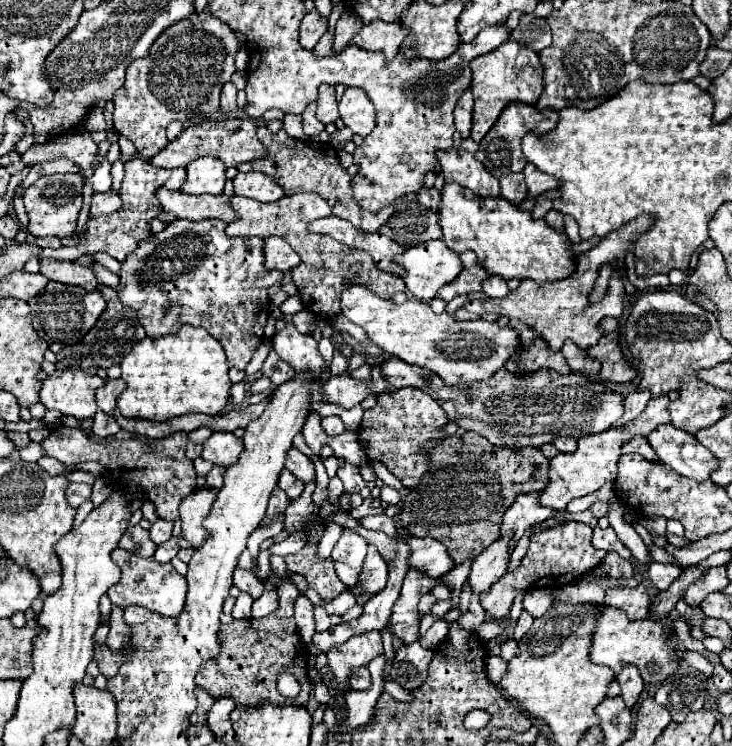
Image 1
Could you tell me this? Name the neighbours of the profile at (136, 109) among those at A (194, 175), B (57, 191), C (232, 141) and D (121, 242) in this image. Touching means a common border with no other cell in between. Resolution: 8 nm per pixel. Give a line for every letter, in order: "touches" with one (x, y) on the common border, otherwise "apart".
A: apart
B: apart
C: touches (159, 151)
D: touches (142, 157)

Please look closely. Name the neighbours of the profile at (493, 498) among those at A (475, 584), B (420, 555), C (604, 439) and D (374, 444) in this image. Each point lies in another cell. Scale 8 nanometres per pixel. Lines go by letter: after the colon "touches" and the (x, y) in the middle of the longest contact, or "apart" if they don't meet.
A: touches (484, 548)
B: touches (438, 541)
C: touches (547, 476)
D: touches (427, 460)

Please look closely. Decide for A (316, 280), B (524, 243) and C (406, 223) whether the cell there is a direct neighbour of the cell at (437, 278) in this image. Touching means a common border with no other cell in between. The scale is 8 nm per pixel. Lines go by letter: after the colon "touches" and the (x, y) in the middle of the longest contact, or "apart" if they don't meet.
A: touches (403, 282)
B: touches (449, 247)
C: touches (424, 242)

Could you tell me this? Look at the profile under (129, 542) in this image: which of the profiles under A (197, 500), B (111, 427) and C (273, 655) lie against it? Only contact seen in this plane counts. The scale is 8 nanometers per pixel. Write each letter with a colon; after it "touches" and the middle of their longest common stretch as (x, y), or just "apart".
A: apart
B: apart
C: apart

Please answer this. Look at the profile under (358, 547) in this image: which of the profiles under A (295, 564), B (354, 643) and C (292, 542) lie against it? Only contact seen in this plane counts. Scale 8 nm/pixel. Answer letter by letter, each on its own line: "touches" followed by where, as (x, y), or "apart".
A: touches (336, 572)
B: apart
C: apart

